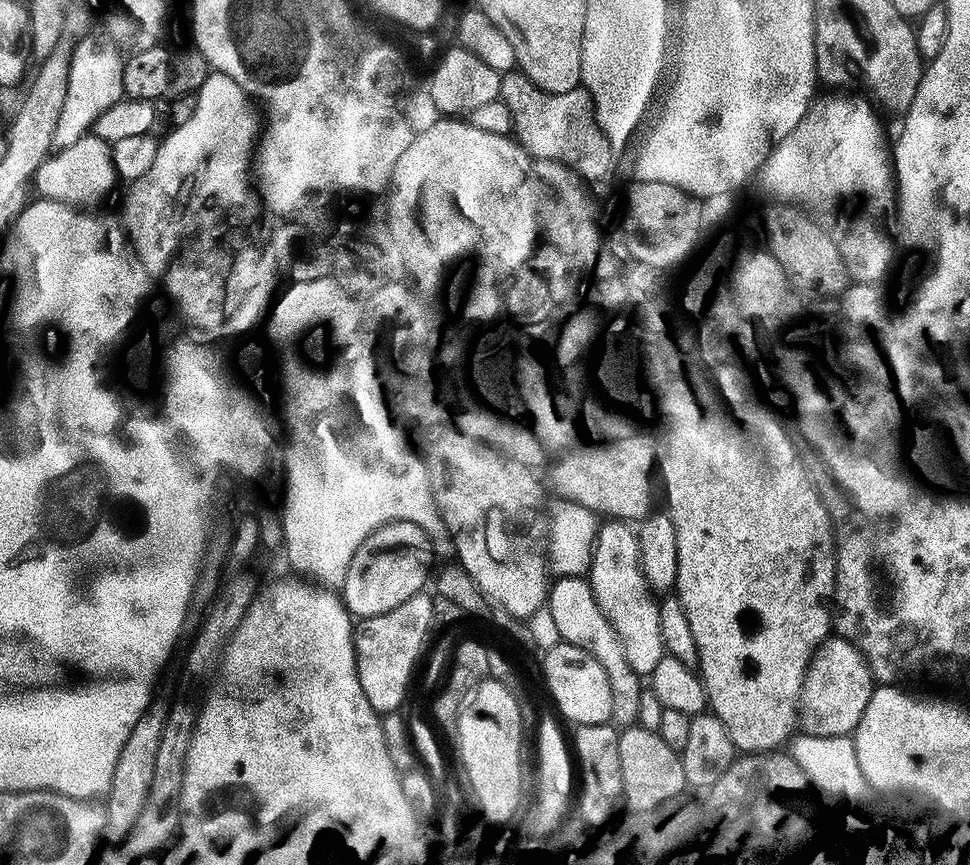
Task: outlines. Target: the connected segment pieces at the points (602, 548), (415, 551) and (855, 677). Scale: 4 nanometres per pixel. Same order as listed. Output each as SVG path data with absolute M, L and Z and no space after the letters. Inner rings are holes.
M609 519L597 527L586 579L592 588L598 610L606 616L610 626L614 626L618 642L622 642L622 654L626 654L626 662L630 662L630 666L638 673L652 673L654 666L658 666L666 654L662 630L658 626L660 606L655 599L652 601L653 593L640 573L636 534L627 523Z
M395 520L382 524L352 551L347 566L342 573L338 595L345 608L356 618L367 618L386 614L386 610L394 610L413 594L425 586L424 579L429 579L430 572L424 569L428 560L428 540L425 529L414 522Z
M829 635L808 659L796 702L798 724L810 735L849 735L870 698L874 677L864 655L843 636Z

